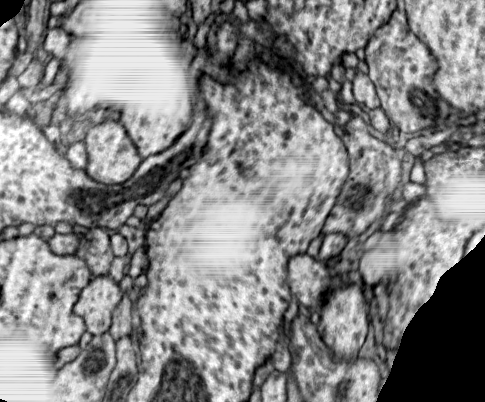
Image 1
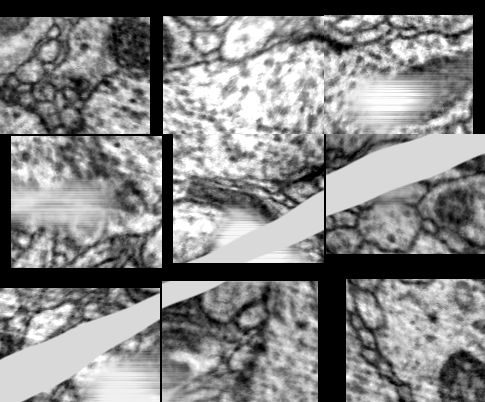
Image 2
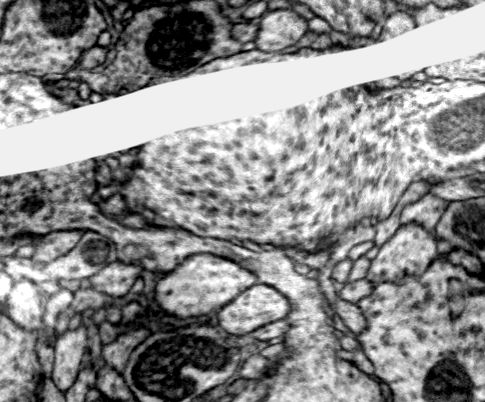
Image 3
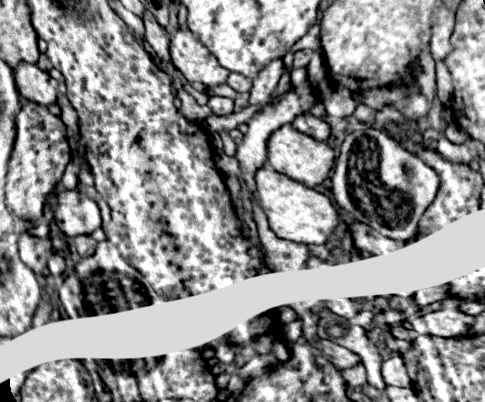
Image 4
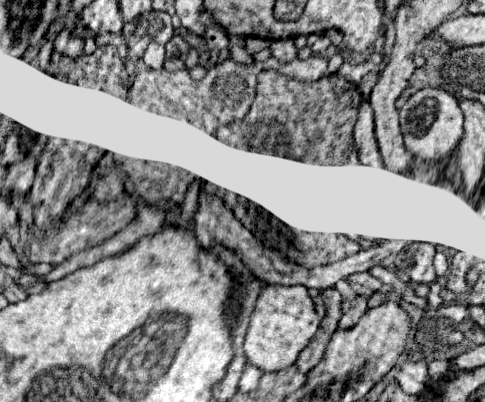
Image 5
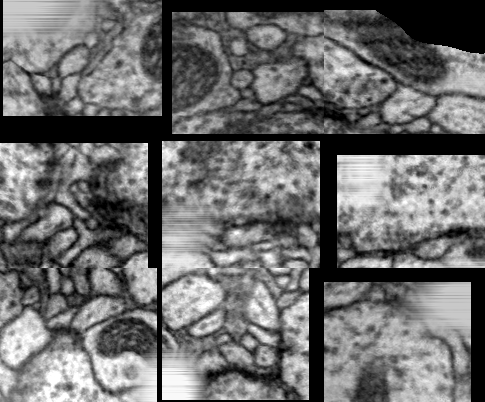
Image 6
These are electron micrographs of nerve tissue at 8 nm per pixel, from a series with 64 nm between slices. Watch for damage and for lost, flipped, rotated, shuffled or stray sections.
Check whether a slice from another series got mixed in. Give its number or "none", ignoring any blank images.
5

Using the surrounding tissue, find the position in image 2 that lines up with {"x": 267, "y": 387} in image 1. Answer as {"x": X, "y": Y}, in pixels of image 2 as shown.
{"x": 356, "y": 31}

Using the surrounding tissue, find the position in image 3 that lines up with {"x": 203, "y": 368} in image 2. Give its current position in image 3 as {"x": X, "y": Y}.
{"x": 210, "y": 379}

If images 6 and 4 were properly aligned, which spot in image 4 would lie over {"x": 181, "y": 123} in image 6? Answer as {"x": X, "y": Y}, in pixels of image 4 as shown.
{"x": 154, "y": 277}

